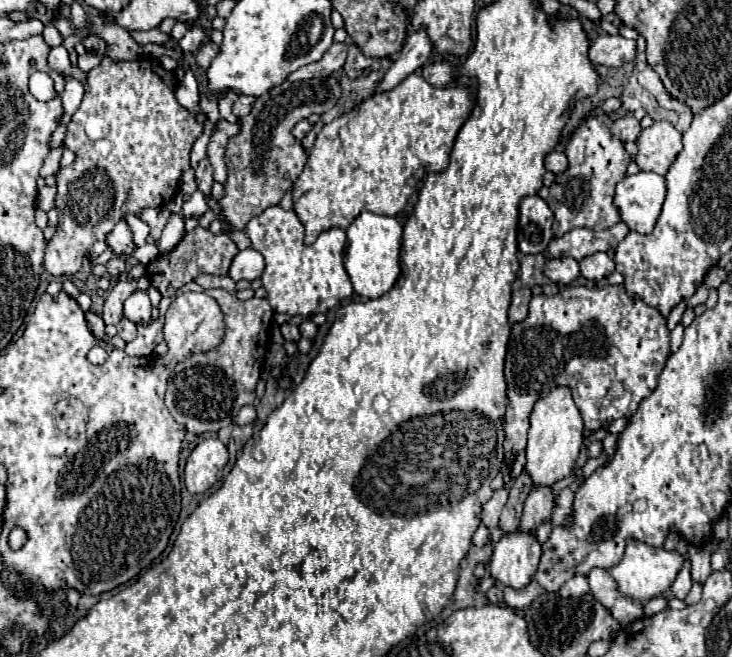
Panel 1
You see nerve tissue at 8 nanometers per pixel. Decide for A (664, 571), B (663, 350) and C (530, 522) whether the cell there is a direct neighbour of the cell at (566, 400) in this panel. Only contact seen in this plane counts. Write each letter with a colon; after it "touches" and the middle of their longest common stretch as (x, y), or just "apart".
A: apart
B: touches (544, 396)
C: touches (543, 484)

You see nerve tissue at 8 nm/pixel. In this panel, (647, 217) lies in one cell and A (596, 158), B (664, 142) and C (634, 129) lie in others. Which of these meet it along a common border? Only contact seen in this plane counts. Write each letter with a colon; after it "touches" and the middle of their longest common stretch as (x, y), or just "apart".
A: touches (614, 197)
B: touches (652, 172)
C: apart

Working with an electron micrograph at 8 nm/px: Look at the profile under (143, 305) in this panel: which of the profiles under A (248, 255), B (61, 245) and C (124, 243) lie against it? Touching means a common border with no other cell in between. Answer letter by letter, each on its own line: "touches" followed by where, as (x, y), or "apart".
A: apart
B: apart
C: apart

